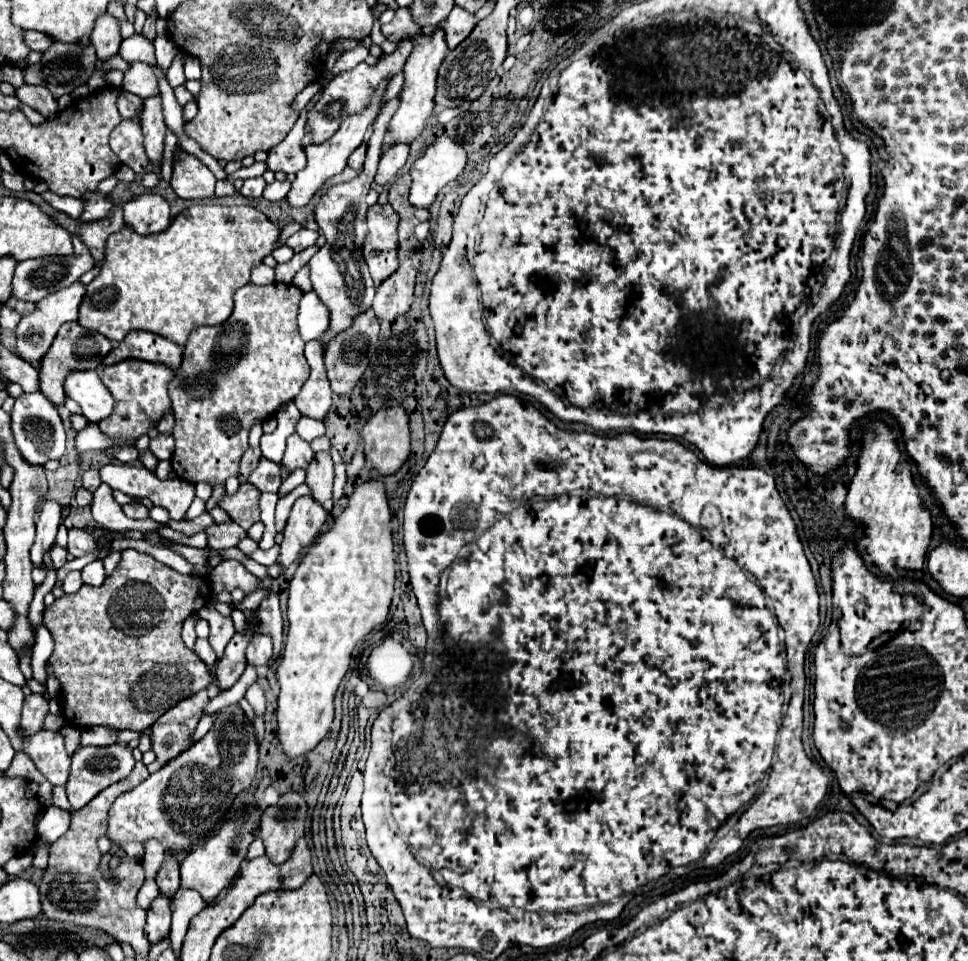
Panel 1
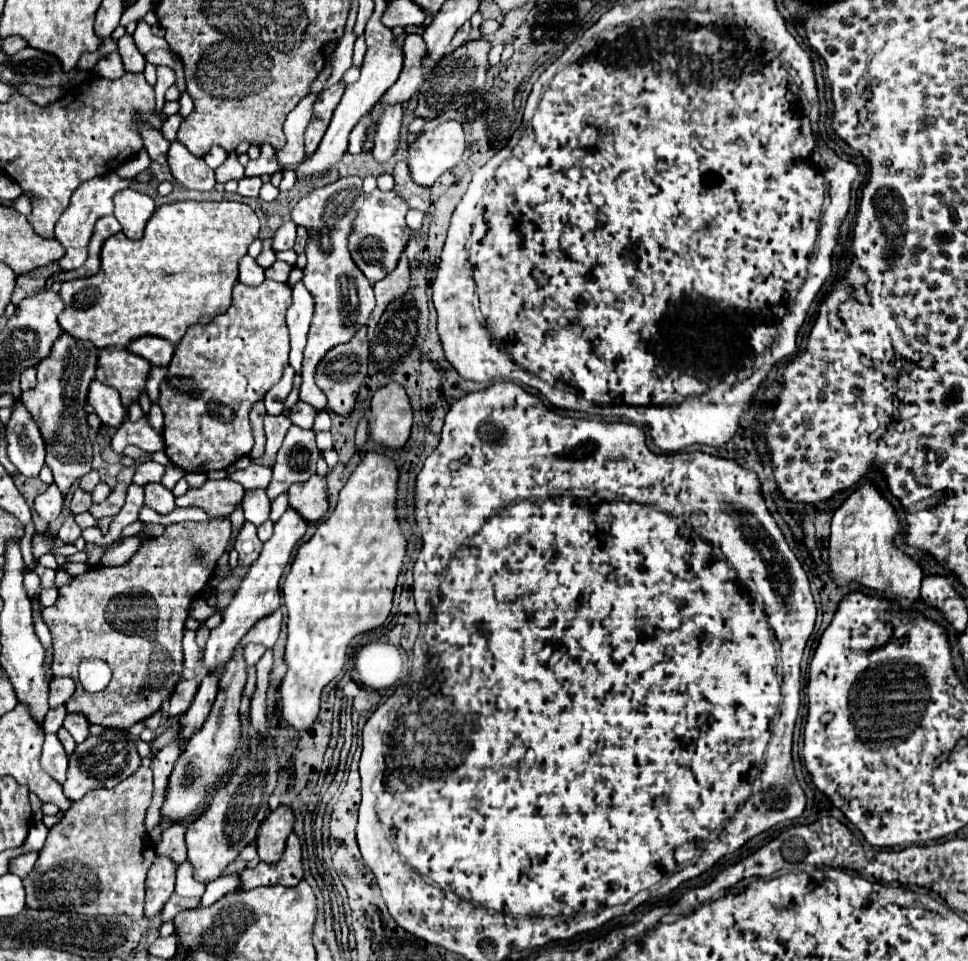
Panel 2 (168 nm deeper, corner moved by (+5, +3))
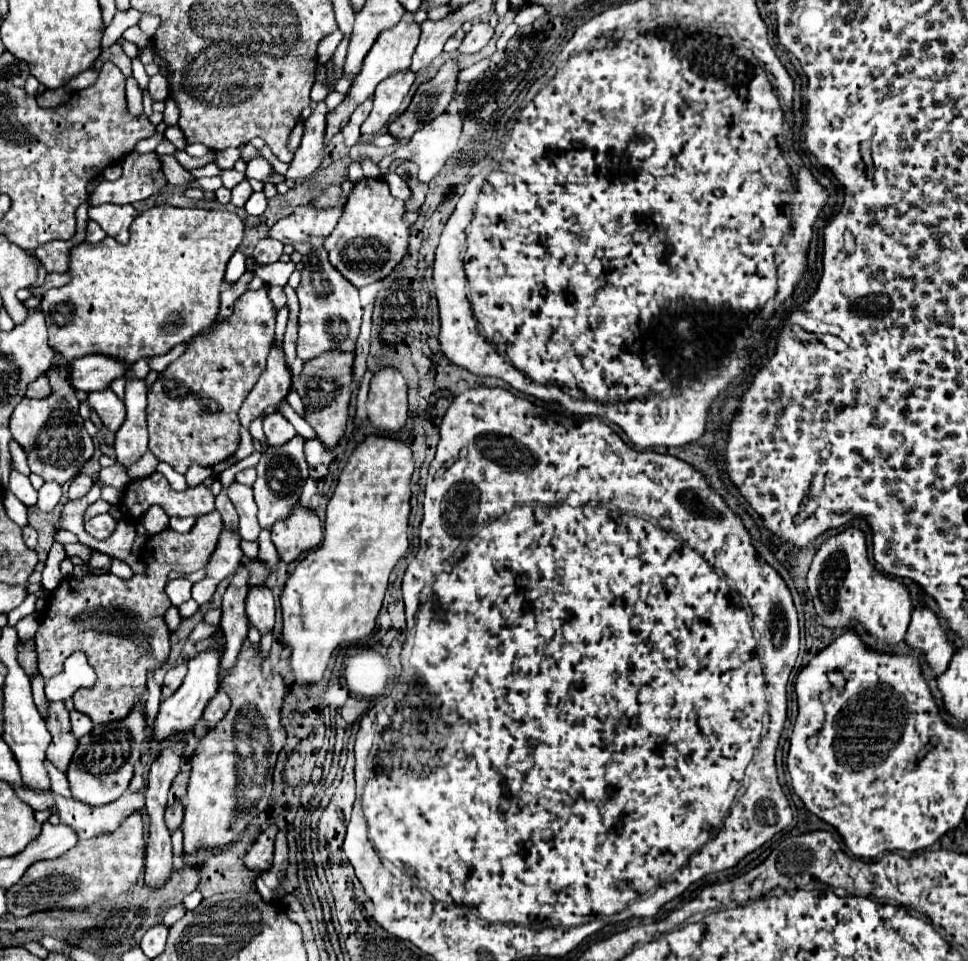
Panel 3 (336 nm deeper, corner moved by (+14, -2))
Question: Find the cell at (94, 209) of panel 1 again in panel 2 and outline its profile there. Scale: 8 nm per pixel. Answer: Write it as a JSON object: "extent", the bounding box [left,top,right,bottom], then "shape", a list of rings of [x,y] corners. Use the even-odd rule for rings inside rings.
{"extent":[55,169,152,271],"shape":[[[146,169],[142,173],[138,173],[134,179],[122,179],[118,177],[114,171],[108,173],[108,175],[102,175],[102,177],[94,177],[90,181],[84,181],[72,195],[72,201],[70,201],[70,207],[62,213],[60,221],[55,226],[55,237],[63,245],[65,249],[65,255],[58,261],[64,271],[70,271],[70,269],[78,269],[88,257],[86,253],[86,247],[88,247],[88,241],[92,237],[92,229],[94,229],[94,223],[104,217],[104,215],[110,215],[114,211],[114,201],[112,197],[122,191],[122,189],[128,189],[134,181],[138,183],[148,183],[152,179],[152,171]]]}

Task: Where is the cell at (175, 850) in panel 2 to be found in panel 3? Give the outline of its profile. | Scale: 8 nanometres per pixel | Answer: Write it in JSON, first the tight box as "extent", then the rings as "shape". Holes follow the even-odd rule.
{"extent":[165,802,183,834],"shape":[[[175,802],[165,812],[165,824],[167,824],[167,828],[169,828],[171,834],[181,826],[181,820],[183,820],[183,804],[181,802]]]}

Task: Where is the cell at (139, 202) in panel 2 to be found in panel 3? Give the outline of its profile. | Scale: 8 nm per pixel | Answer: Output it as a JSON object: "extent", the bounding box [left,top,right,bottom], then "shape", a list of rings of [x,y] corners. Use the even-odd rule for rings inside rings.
{"extent":[89,204,137,244],"shape":[[[105,204],[89,210],[89,218],[93,218],[107,236],[115,238],[119,244],[129,242],[129,226],[137,218],[137,210],[131,204]]]}

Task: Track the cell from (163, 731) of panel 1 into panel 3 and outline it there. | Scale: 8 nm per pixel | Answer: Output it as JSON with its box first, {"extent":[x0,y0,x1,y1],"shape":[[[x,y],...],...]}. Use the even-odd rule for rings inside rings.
{"extent":[163,660,187,698],"shape":[[[179,660],[179,664],[175,668],[171,668],[167,674],[165,674],[165,682],[163,682],[163,698],[169,698],[173,692],[177,692],[177,688],[181,686],[181,680],[185,678],[185,672],[187,672],[187,666],[183,660]]]}

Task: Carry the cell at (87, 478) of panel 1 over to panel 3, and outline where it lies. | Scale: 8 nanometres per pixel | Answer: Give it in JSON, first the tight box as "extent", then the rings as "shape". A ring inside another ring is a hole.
{"extent":[67,474,93,500],"shape":[[[79,474],[77,478],[73,478],[73,482],[71,482],[71,486],[69,486],[69,492],[67,492],[69,500],[75,500],[75,498],[85,496],[85,494],[89,492],[91,484],[93,484],[93,480],[91,480],[87,474]]]}

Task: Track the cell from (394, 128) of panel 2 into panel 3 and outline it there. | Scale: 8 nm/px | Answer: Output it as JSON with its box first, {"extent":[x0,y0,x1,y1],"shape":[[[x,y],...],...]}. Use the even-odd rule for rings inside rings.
{"extent":[361,70,415,136],"shape":[[[403,70],[401,74],[395,74],[393,78],[387,78],[381,82],[373,94],[373,110],[369,118],[361,124],[361,132],[365,136],[381,132],[391,116],[399,110],[405,94],[409,92],[411,84],[415,80],[415,74],[409,74],[409,70]]]}

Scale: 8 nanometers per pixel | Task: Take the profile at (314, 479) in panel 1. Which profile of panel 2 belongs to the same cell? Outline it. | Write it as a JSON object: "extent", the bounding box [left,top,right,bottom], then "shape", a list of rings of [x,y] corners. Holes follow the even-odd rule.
{"extent":[288,475,328,525],"shape":[[[314,475],[306,483],[294,483],[288,491],[288,507],[302,515],[308,525],[320,523],[328,511],[326,479]]]}

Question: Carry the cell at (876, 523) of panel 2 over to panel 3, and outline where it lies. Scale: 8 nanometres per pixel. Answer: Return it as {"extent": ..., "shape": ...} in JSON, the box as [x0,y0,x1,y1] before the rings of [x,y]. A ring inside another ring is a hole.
{"extent":[807,526,913,642],"shape":[[[849,526],[847,530],[829,536],[819,546],[807,574],[807,584],[815,612],[825,626],[853,628],[855,622],[877,636],[877,640],[901,642],[905,638],[913,610],[911,594],[899,578],[893,578],[873,566],[867,556],[865,532],[859,526]]]}

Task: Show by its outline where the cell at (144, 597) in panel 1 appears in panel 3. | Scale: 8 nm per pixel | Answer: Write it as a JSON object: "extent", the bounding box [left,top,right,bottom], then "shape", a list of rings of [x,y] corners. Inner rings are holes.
{"extent":[35,514,223,724],"shape":[[[205,514],[187,534],[171,528],[155,534],[145,544],[145,570],[123,580],[111,572],[87,574],[81,580],[67,576],[49,592],[39,630],[35,634],[35,648],[39,656],[39,672],[55,676],[63,670],[63,662],[73,652],[83,652],[93,668],[97,668],[95,688],[81,688],[73,694],[75,710],[87,714],[93,724],[109,724],[125,718],[147,692],[147,672],[161,668],[171,650],[171,630],[165,624],[165,612],[171,600],[165,594],[169,572],[191,574],[205,568],[215,552],[219,534],[223,530],[221,514]]]}

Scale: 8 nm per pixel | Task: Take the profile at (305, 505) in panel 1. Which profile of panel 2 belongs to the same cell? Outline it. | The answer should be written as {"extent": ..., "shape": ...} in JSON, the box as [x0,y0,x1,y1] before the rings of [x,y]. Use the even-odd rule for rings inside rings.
{"extent":[202,509,306,673],"shape":[[[288,509],[282,519],[274,525],[274,535],[270,541],[264,543],[262,551],[260,551],[260,557],[252,563],[250,571],[246,573],[246,577],[242,579],[240,587],[236,589],[234,593],[234,599],[230,601],[230,605],[224,609],[222,613],[222,623],[218,627],[214,627],[210,631],[210,637],[204,645],[204,653],[202,653],[202,663],[204,663],[204,669],[208,673],[216,671],[218,667],[226,665],[226,661],[232,657],[234,653],[234,647],[240,643],[240,639],[244,637],[244,633],[258,621],[262,619],[264,615],[270,615],[274,613],[278,607],[280,607],[280,577],[284,573],[284,567],[286,563],[290,561],[290,555],[292,555],[292,549],[294,545],[302,539],[302,535],[306,533],[306,521],[294,511],[294,509]]]}

